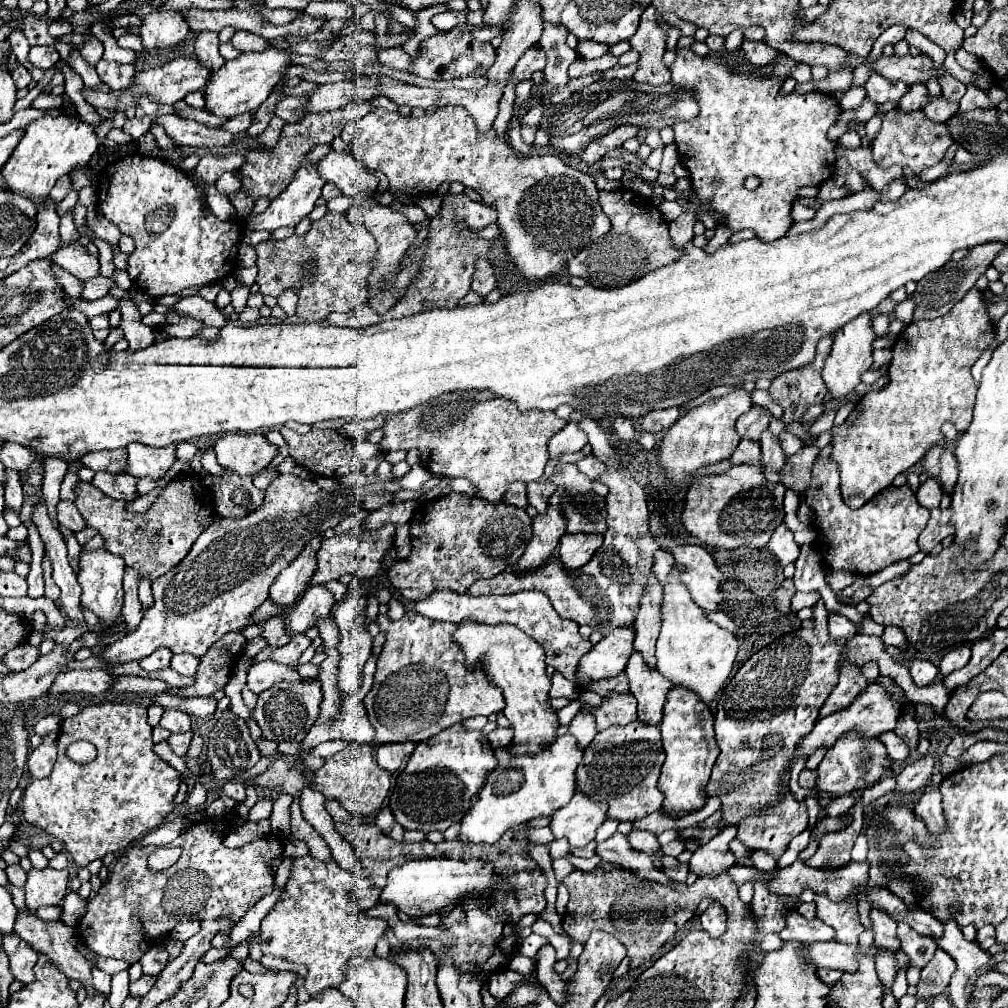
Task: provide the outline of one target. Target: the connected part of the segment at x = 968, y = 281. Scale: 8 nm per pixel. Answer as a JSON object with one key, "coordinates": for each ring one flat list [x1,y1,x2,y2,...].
{"coordinates":[[989,242,989,244,983,244,983,246,975,246,975,248,969,250,969,254,963,260,951,262,943,270,927,274,923,280,919,280,917,290,911,296,915,300,915,320,945,316,955,306,955,302,959,302,967,294,967,290,971,290,975,286,977,278,991,266,993,258,997,256,997,252,1001,248,1003,248,1001,242]]}

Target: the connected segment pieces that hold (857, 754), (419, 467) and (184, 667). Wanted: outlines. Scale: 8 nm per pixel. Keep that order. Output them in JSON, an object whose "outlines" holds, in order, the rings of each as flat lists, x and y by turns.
{"outlines":[[[849,732,847,736,837,740,837,744,825,754,821,764,817,766,815,784,817,784,819,794,845,796,855,788,863,790,863,788,875,784,883,776,883,772,889,764,891,764,891,760,889,760,887,750,879,738,865,740,865,738,859,738,855,732]],[[417,463,403,478,395,479,395,481,400,483,402,489,418,490,431,477,431,472,427,468,423,468,423,464]],[[175,654,171,658,171,668,177,670,179,674,183,674,183,676,195,674,197,664,199,664,199,658,197,656,191,656,191,654]]]}

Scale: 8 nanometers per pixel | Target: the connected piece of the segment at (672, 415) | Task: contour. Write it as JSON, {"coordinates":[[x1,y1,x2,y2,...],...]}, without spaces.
{"coordinates":[[667,408,667,410,659,410,659,412,649,412,639,420,639,426,645,432,657,434,657,432,665,432,679,416,681,416,679,408]]}

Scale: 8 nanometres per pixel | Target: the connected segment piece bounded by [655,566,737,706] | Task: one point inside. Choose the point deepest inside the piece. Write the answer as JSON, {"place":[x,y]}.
{"place":[692,652]}

